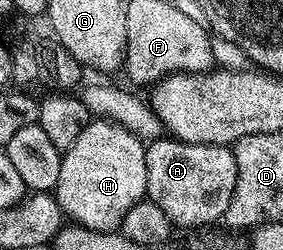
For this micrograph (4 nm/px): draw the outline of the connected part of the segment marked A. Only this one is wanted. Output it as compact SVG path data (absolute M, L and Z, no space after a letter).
M170 136L156 137L148 141L146 147L146 197L153 204L157 204L157 208L161 208L165 216L169 216L172 227L207 228L218 223L229 208L229 200L233 200L237 184L234 149L231 146L180 142Z

